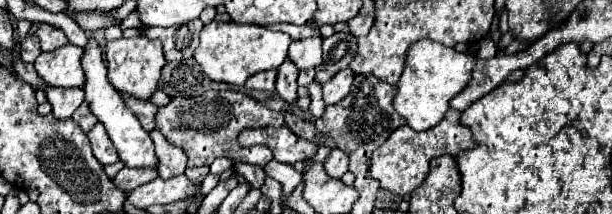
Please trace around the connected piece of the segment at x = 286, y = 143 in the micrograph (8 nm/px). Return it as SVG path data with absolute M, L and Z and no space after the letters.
M287 126L281 128L255 128L255 130L243 130L239 134L241 146L255 146L265 144L271 148L273 156L283 164L295 164L311 158L317 152L317 144L309 140L301 140L295 136Z

